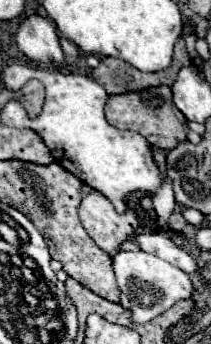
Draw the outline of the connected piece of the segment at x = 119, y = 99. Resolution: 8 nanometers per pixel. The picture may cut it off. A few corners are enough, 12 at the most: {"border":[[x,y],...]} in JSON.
{"border":[[166,85],[112,95],[106,119],[170,151],[186,141]]}

